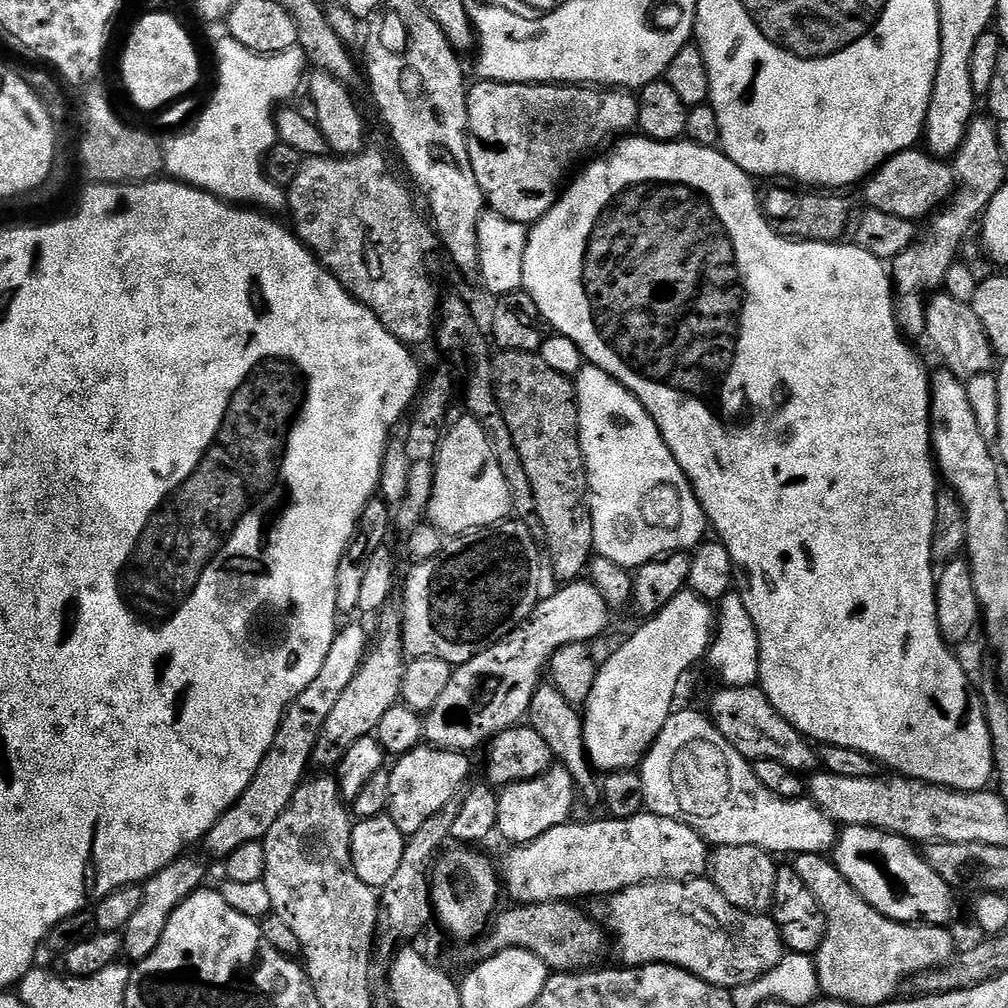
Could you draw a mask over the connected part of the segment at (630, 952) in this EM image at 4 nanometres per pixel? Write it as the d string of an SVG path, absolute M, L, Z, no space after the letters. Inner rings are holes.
M693 878L691 880L654 880L647 884L639 884L638 886L630 886L626 890L622 890L621 892L614 892L611 896L607 897L606 904L608 904L608 928L607 931L610 933L612 931L612 936L616 939L616 952L620 955L619 963L624 966L643 966L645 964L673 964L674 966L678 966L682 970L686 970L690 974L694 974L698 978L702 978L706 982L710 982L714 986L718 986L719 988L726 989L734 989L738 986L746 986L750 982L754 982L758 978L762 978L762 974L766 974L770 970L774 970L774 966L778 966L778 962L780 959L784 957L786 954L786 949L784 943L782 942L782 938L780 937L780 931L778 930L778 926L772 920L771 915L768 914L757 914L754 912L743 912L738 906L734 906L730 902L726 902L726 898L722 898L722 894L717 890L715 884L712 883L711 879L708 878Z

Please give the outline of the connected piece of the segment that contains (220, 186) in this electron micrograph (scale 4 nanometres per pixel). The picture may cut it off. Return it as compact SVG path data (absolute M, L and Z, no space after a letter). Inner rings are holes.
M227 34L221 36L221 40L216 44L216 64L220 67L220 77L216 80L216 93L189 132L180 132L177 136L170 137L168 141L166 139L163 141L164 172L173 180L201 188L219 200L228 201L229 204L251 206L268 214L283 213L288 207L288 197L285 189L274 183L272 177L268 175L265 160L278 143L274 113L281 102L291 101L288 99L299 88L301 91L302 81L305 79L304 68L309 67L308 58L304 55L303 48L299 46L273 56L262 56L242 46L242 42L238 42L233 36Z

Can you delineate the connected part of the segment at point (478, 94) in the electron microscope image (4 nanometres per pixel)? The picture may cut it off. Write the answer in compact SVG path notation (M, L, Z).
M480 80L479 82L476 82L476 85L473 83L468 90L468 153L470 154L470 166L474 170L474 178L478 178L478 186L482 190L487 207L491 209L491 211L499 214L502 218L510 218L510 222L518 222L525 226L536 224L556 205L558 193L561 191L562 185L569 179L570 173L573 171L572 164L577 163L576 165L579 165L581 161L591 157L597 150L603 149L609 142L615 141L617 138L631 133L633 129L637 127L636 119L638 118L639 105L639 99L637 99L631 91L605 90L600 86L569 86L566 84L499 84L493 80Z

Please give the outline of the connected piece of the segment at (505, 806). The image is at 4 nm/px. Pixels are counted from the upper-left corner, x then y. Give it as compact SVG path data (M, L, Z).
M553 763L538 778L530 778L526 782L509 784L499 789L498 822L496 832L512 846L528 844L534 838L546 834L546 830L554 830L554 826L562 826L573 819L572 807L576 804L578 789L574 778L570 778L570 770L558 763Z

